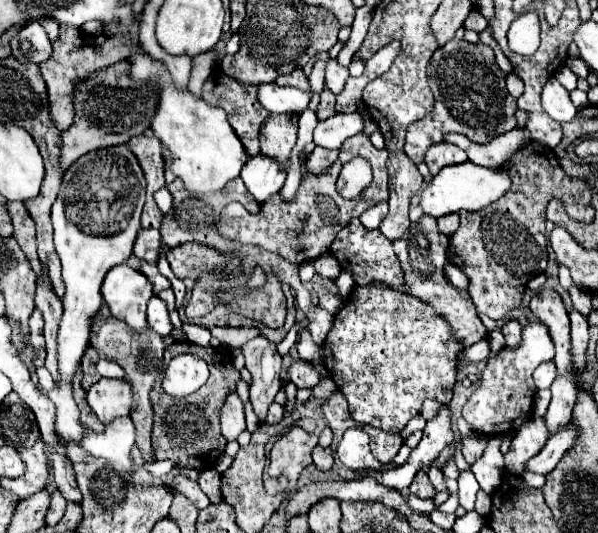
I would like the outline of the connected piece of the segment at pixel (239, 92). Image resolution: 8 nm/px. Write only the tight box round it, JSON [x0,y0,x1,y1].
[202,81,270,157]

